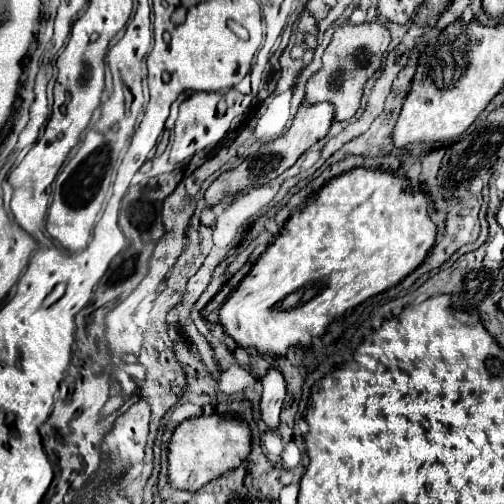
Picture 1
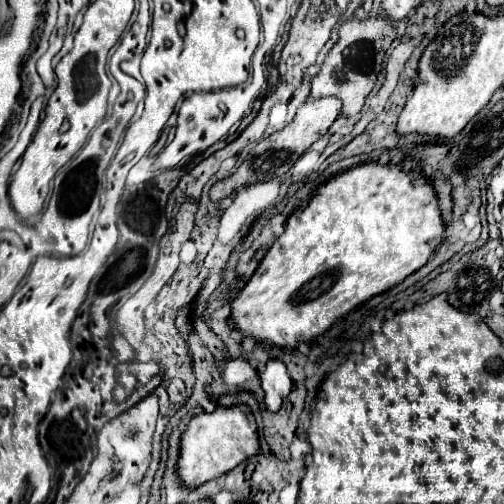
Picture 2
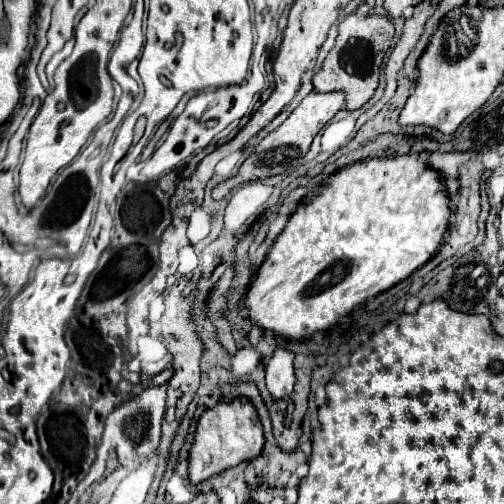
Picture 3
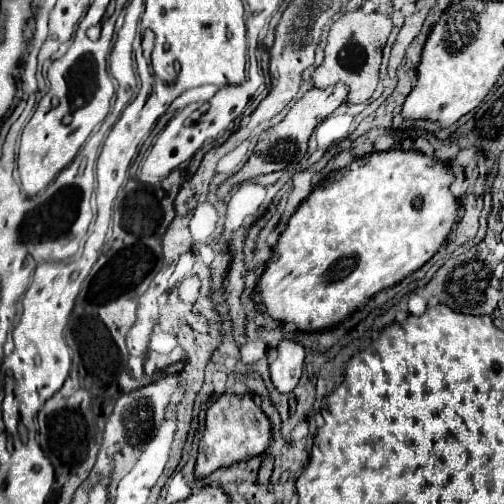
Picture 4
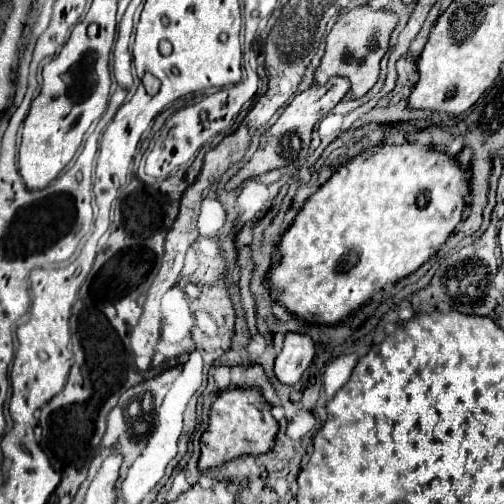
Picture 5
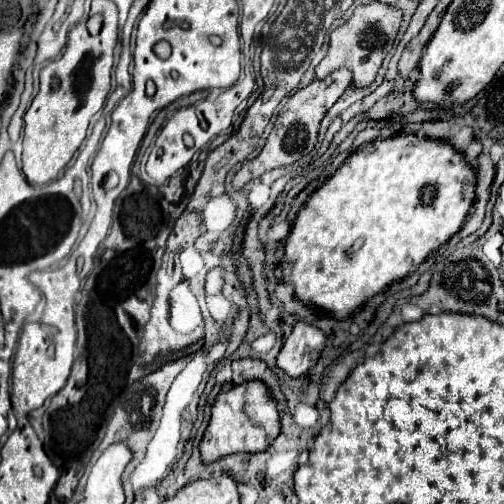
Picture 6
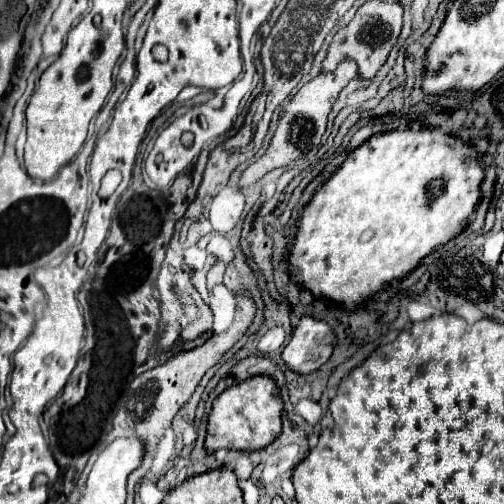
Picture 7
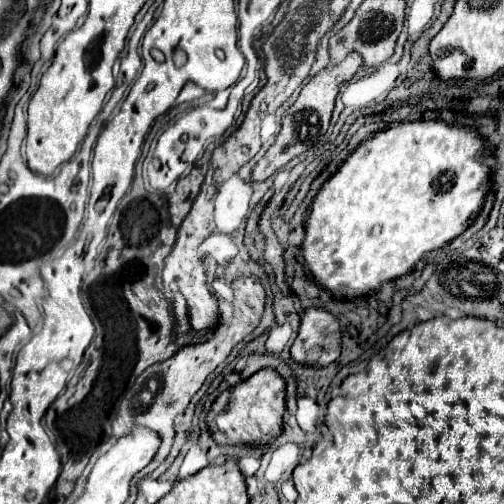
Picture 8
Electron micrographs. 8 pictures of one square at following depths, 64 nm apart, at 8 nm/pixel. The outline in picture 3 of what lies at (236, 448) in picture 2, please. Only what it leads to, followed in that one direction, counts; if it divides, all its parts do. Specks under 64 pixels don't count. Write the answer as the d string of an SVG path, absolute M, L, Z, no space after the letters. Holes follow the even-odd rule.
M236 398L232 402L218 402L214 408L204 410L198 420L194 442L188 454L188 480L200 484L228 468L238 466L240 462L252 460L262 452L264 434L258 414L248 398Z

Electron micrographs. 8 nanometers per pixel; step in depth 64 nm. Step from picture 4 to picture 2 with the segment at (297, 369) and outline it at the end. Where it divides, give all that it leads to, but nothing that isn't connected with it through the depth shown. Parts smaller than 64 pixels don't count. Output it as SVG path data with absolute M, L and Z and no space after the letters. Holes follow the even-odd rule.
M270 360L266 370L260 374L262 388L264 388L264 404L266 410L276 416L284 398L290 394L292 380L286 372L286 366L280 360Z

